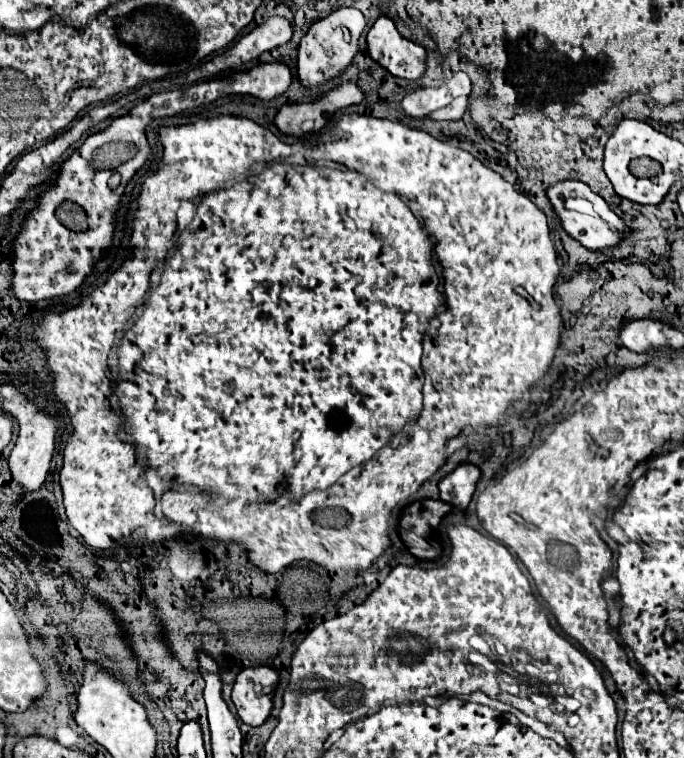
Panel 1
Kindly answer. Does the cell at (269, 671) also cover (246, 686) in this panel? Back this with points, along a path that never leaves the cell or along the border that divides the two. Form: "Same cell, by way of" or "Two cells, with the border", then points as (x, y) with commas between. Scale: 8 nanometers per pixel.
Same cell, by way of (242, 677)

